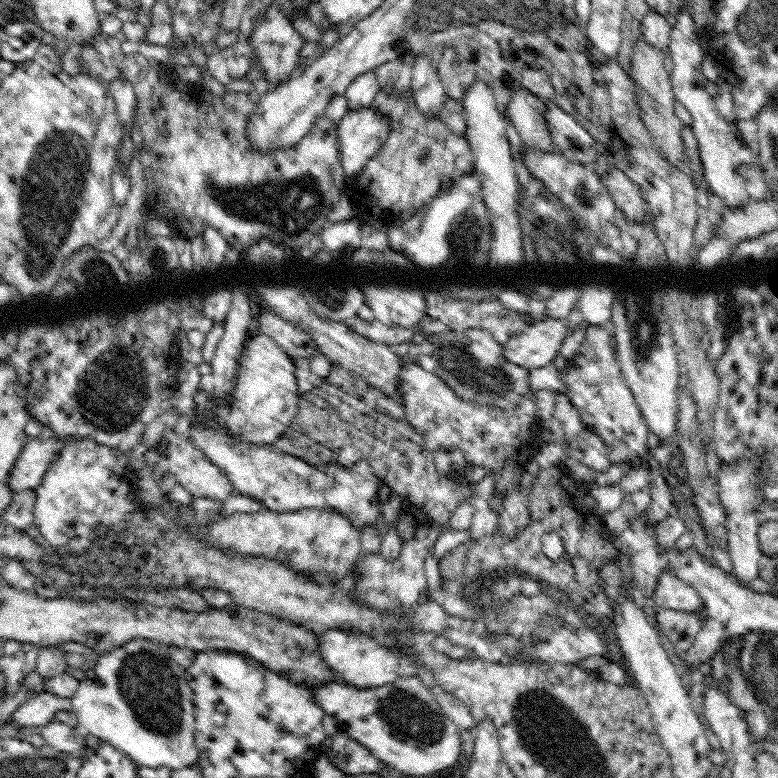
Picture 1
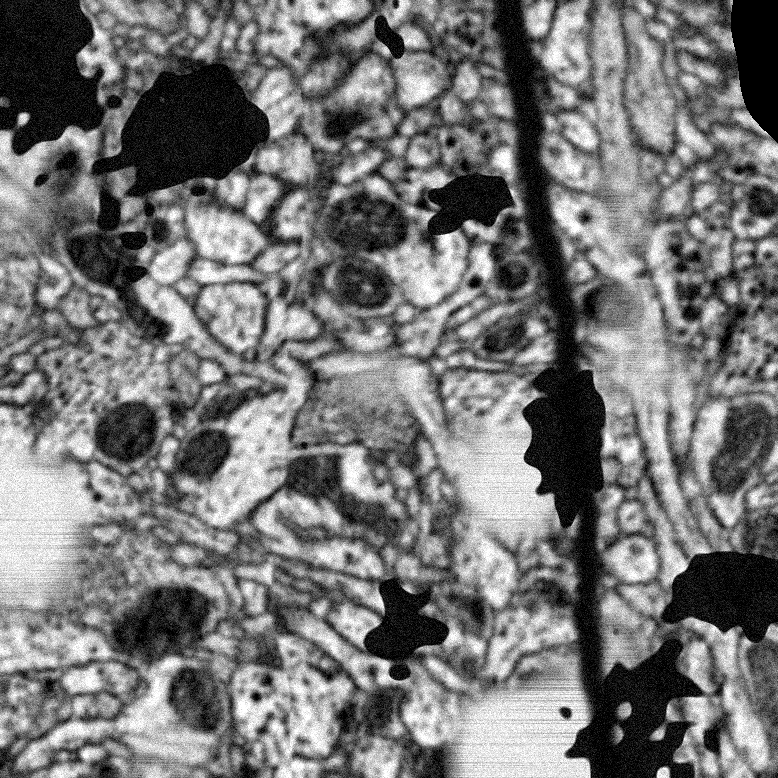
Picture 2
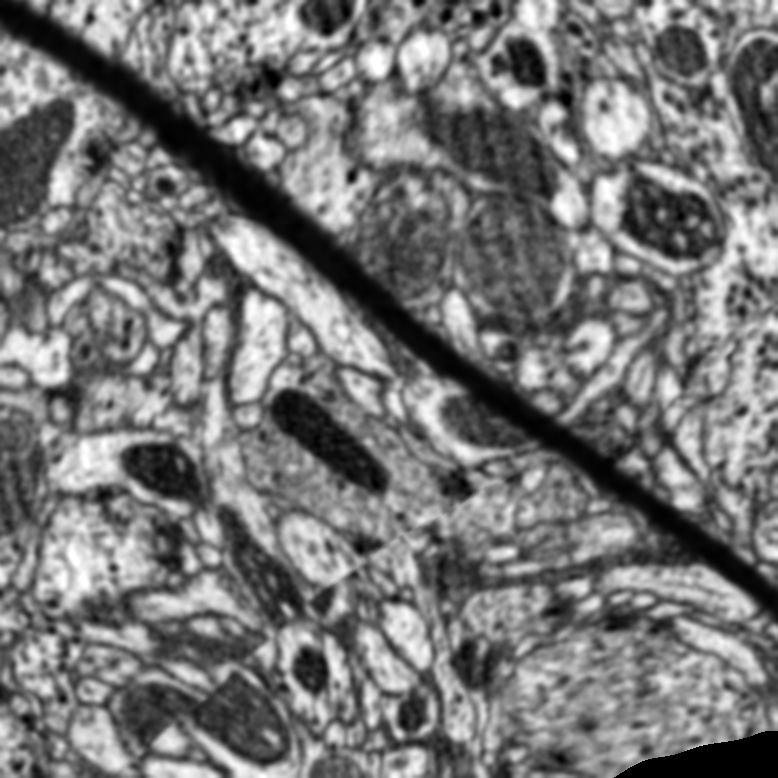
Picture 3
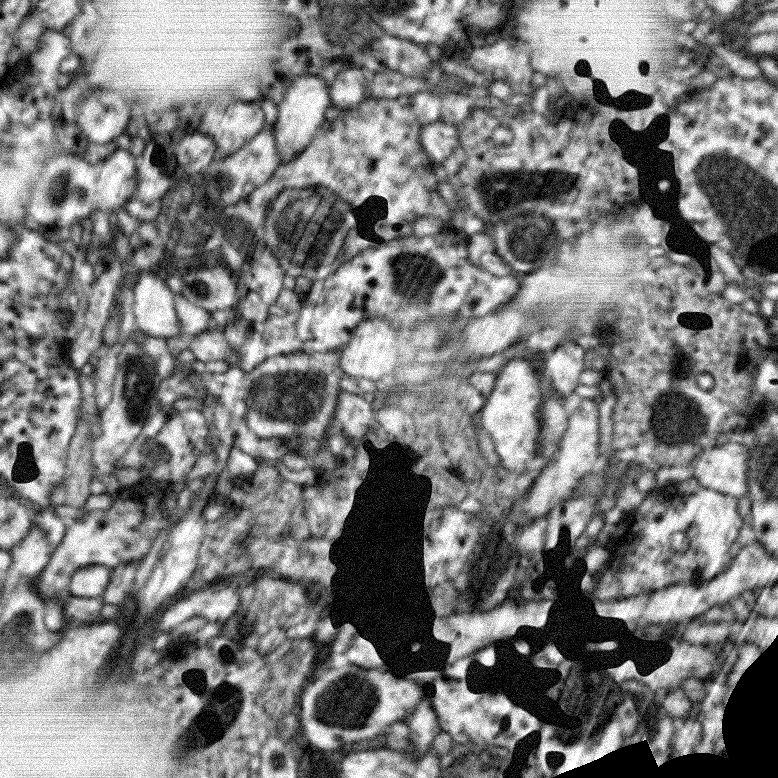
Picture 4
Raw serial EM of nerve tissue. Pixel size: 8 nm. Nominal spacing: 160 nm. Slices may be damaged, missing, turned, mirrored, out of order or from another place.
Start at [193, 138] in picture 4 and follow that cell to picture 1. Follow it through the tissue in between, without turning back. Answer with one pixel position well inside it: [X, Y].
[573, 140]

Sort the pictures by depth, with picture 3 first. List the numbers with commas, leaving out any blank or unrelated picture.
3, 4, 1, 2

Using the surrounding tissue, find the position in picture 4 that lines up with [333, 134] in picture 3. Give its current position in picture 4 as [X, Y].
[389, 126]

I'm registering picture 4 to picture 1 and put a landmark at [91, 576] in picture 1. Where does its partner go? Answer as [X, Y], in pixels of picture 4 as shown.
[677, 606]

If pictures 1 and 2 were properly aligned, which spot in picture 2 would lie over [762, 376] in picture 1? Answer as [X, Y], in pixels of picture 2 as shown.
[750, 364]

